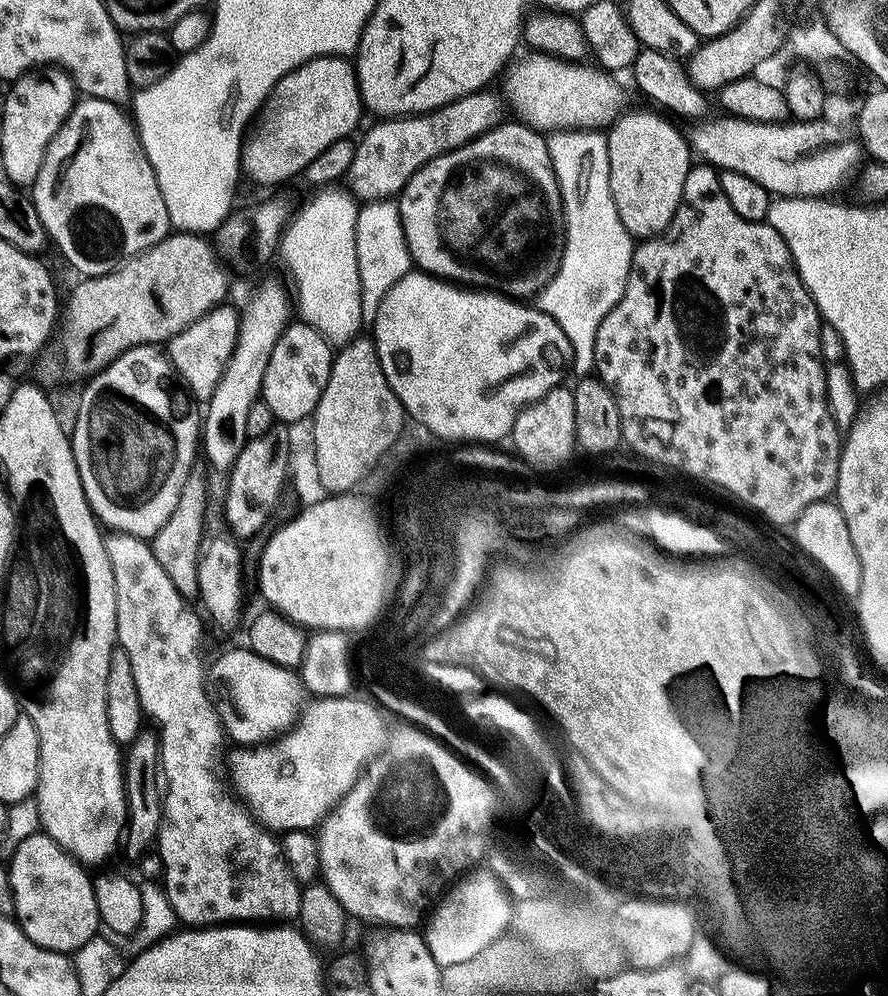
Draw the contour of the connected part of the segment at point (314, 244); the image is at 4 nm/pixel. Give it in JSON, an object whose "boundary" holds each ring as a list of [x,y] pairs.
{"boundary":[[[336,192],[332,196],[332,204],[308,204],[300,213],[291,217],[290,223],[285,227],[284,235],[280,238],[278,245],[279,259],[284,259],[284,264],[288,267],[288,272],[292,275],[292,280],[296,283],[296,292],[294,288],[294,308],[298,313],[299,319],[303,323],[310,325],[314,330],[318,330],[318,334],[322,334],[325,340],[333,346],[343,346],[356,339],[361,335],[362,328],[360,323],[366,320],[364,314],[364,295],[362,294],[362,286],[360,285],[360,274],[358,272],[358,254],[356,253],[356,213],[358,211],[358,204],[351,195]]]}

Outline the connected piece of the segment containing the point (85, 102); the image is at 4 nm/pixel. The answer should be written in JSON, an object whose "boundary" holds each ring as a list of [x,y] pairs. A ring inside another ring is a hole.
{"boundary":[[[80,98],[72,105],[64,127],[48,146],[30,195],[47,239],[56,243],[65,262],[77,268],[84,278],[113,272],[125,260],[152,248],[170,234],[166,202],[162,202],[162,190],[140,144],[140,133],[129,113],[109,100]]]}

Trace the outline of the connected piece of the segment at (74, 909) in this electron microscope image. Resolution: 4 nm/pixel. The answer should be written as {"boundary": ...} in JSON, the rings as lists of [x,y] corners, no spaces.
{"boundary":[[[46,834],[26,838],[11,853],[8,877],[12,887],[12,897],[16,903],[14,913],[26,938],[48,951],[75,954],[84,943],[101,931],[100,914],[96,894],[92,889],[93,877],[87,876],[85,865],[60,844],[55,844]]]}

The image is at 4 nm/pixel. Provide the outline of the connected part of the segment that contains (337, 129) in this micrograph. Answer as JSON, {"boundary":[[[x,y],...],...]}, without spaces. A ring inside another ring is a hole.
{"boundary":[[[339,56],[316,57],[288,72],[272,88],[266,104],[274,121],[254,140],[249,139],[242,150],[243,173],[260,184],[301,175],[334,141],[352,134],[364,110],[355,65]]]}

